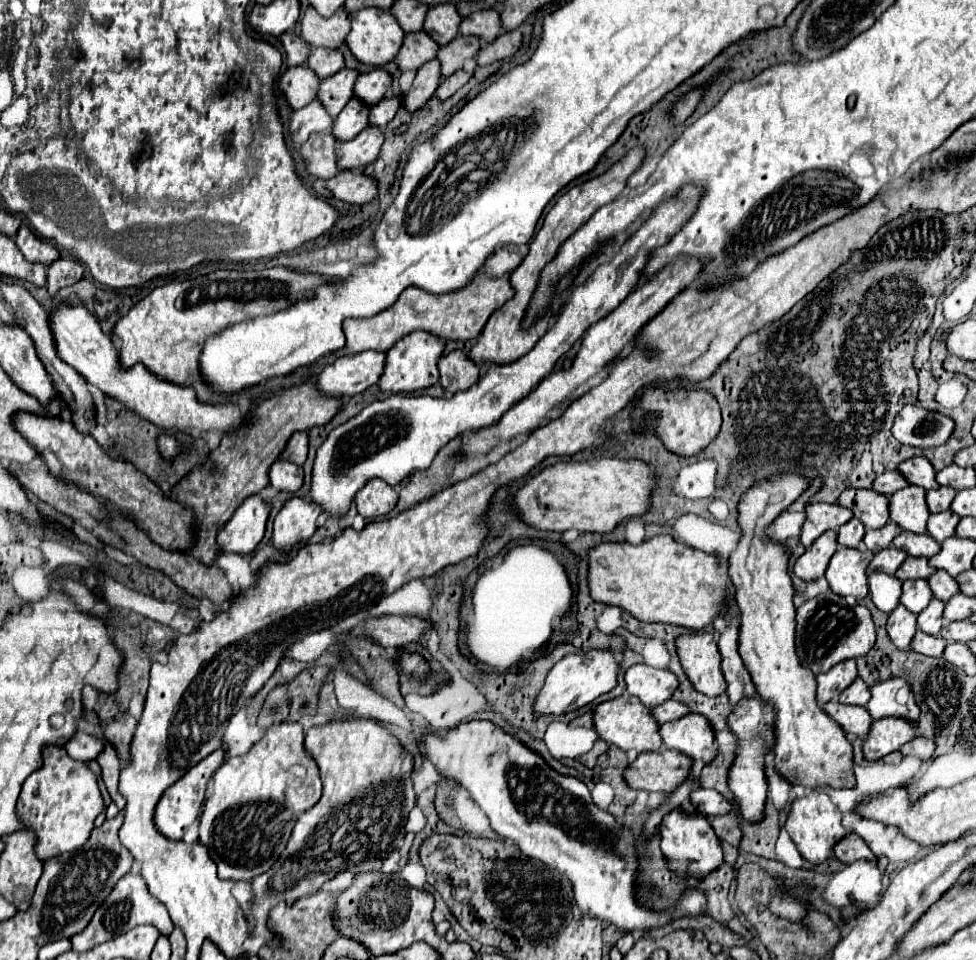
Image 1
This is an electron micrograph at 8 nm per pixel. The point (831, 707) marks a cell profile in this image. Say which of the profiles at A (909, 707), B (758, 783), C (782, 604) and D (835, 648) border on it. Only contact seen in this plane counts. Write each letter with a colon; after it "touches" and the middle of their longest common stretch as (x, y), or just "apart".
A: touches (869, 713)
B: apart
C: touches (833, 719)
D: apart

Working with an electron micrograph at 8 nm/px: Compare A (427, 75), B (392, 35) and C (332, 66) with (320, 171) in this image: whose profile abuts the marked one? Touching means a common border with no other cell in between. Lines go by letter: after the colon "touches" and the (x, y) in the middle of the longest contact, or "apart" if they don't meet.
A: apart
B: apart
C: apart

